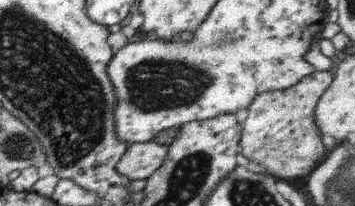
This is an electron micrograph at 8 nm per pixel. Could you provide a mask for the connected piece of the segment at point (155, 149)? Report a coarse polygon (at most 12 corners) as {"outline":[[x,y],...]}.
{"outline":[[133,143],[118,171],[131,180],[148,179],[169,154],[169,145]]}

